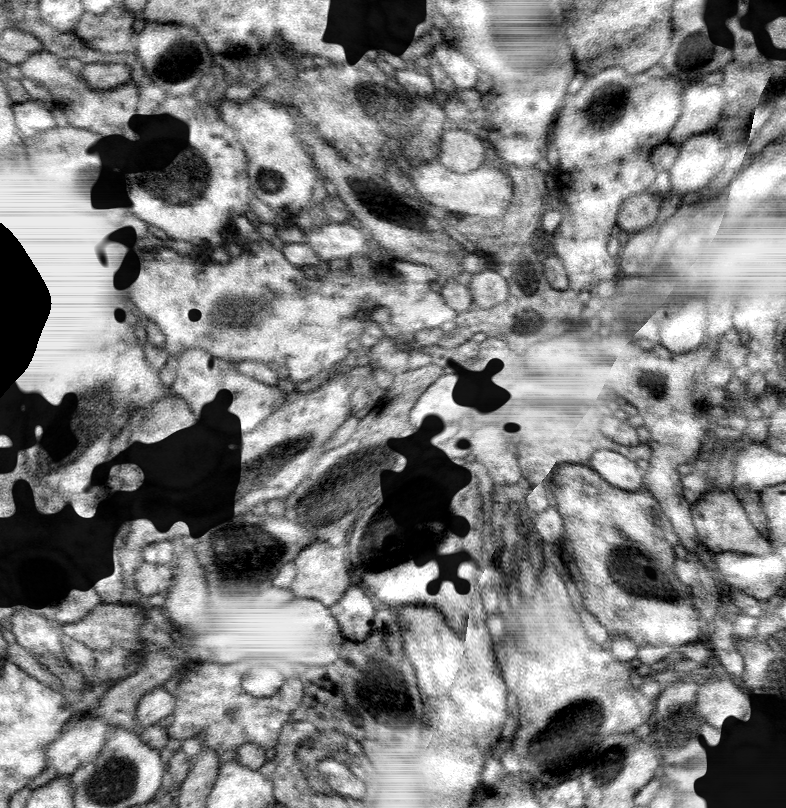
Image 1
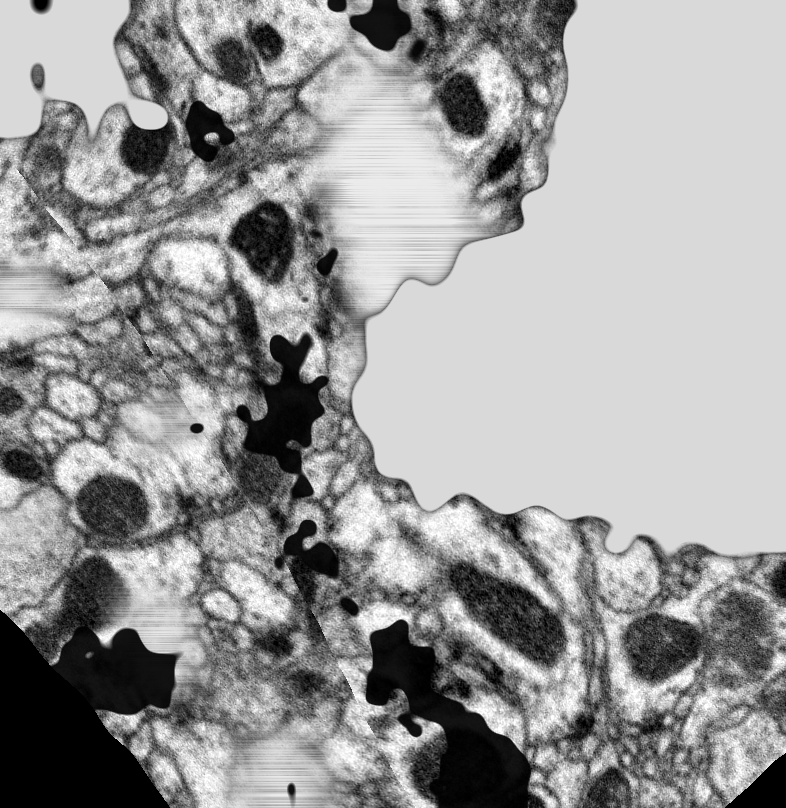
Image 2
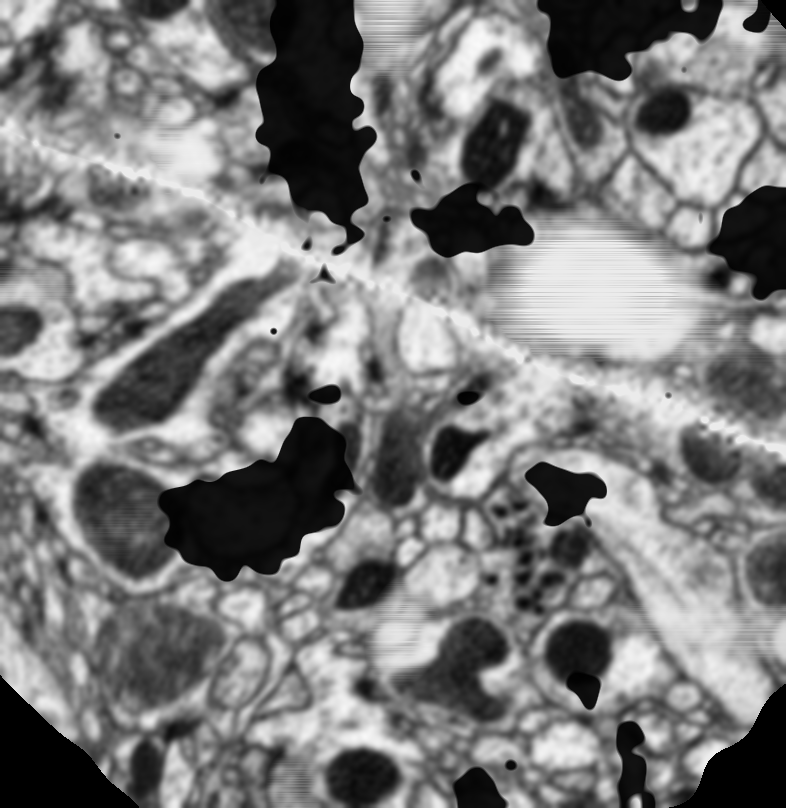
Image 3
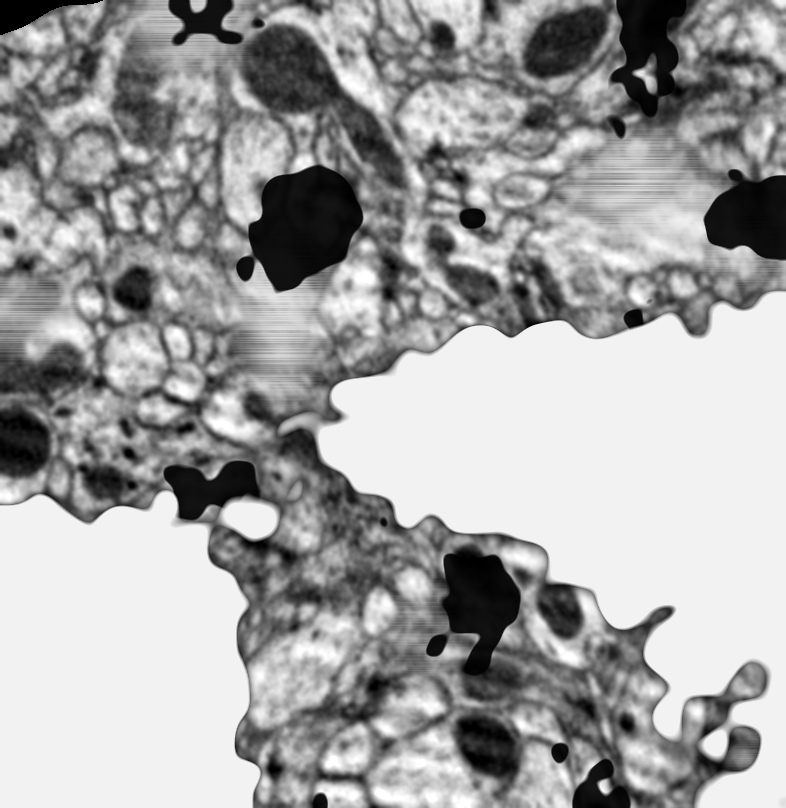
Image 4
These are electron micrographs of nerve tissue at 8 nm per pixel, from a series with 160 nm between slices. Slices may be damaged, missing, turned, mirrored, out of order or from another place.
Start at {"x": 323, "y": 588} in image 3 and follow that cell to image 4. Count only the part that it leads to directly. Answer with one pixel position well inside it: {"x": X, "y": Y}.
{"x": 191, "y": 230}

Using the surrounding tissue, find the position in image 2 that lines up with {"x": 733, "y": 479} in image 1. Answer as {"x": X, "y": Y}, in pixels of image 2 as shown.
{"x": 286, "y": 106}

